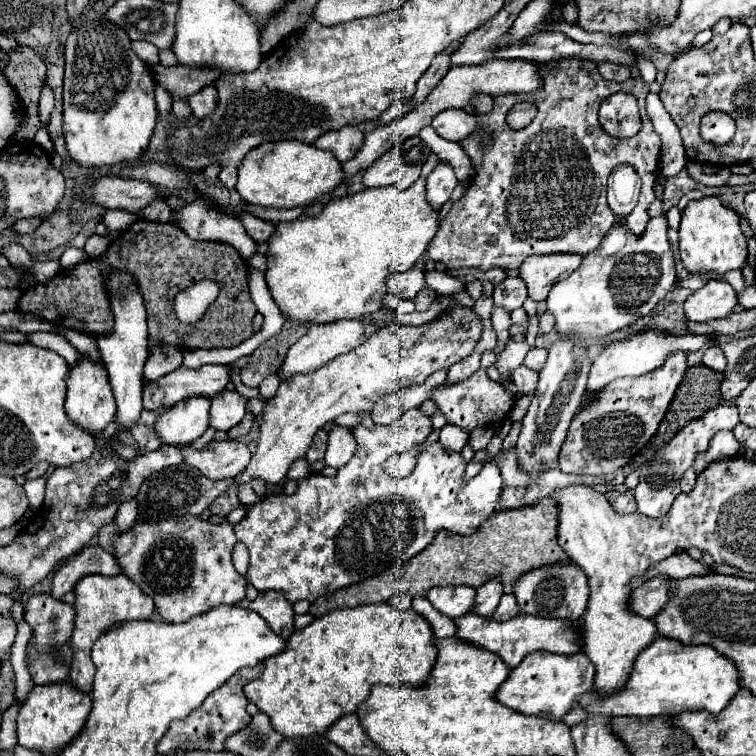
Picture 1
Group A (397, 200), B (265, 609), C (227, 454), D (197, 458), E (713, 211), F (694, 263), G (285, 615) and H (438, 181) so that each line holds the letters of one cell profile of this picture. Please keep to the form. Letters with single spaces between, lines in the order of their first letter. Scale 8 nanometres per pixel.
A
B G
C D
E F
H

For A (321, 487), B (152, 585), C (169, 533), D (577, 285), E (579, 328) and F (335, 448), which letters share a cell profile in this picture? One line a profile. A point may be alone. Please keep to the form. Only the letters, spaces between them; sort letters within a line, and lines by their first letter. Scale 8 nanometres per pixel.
A
B C
D E
F

